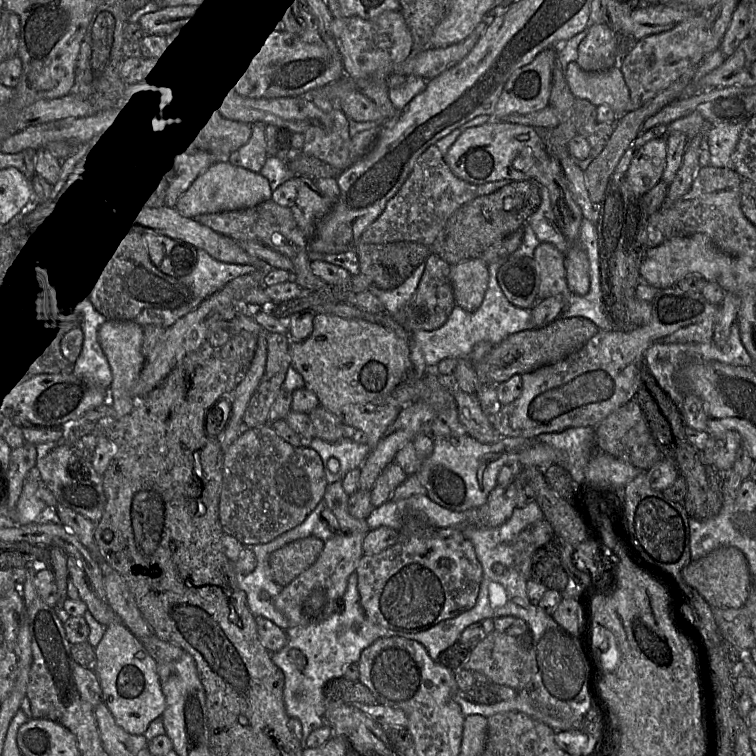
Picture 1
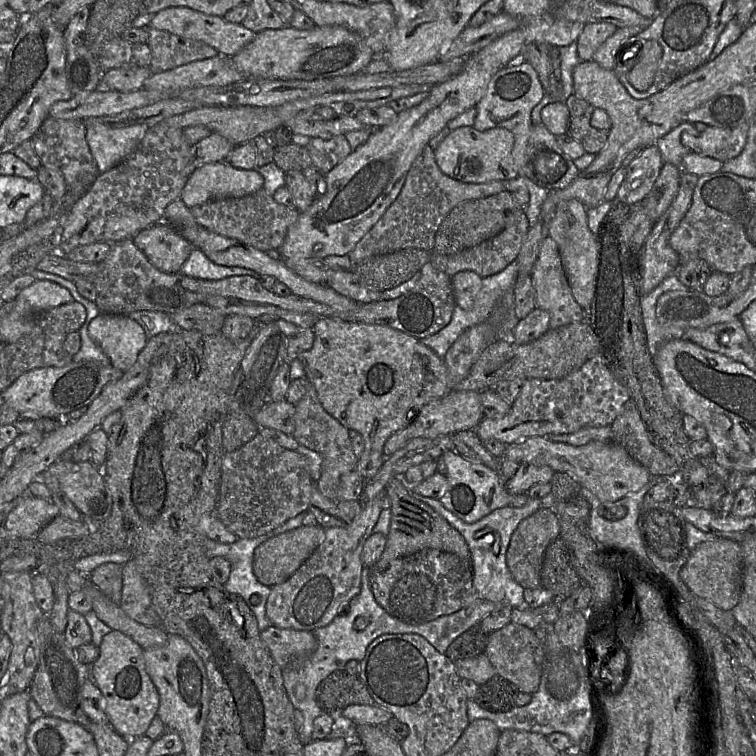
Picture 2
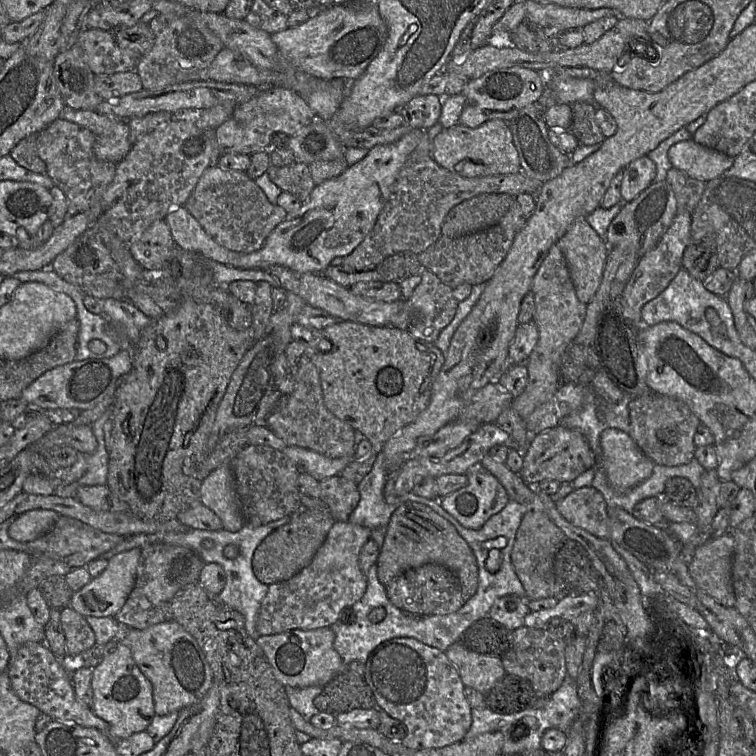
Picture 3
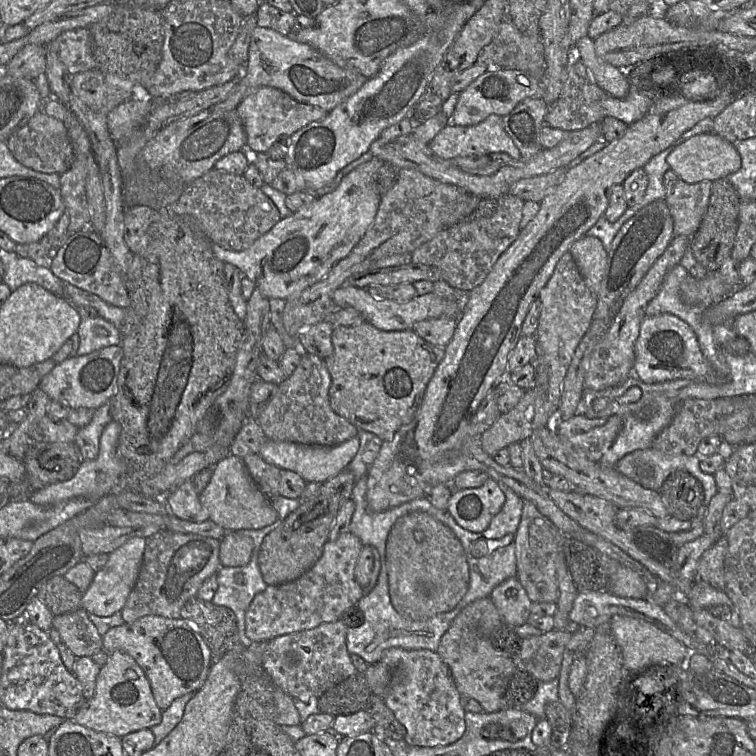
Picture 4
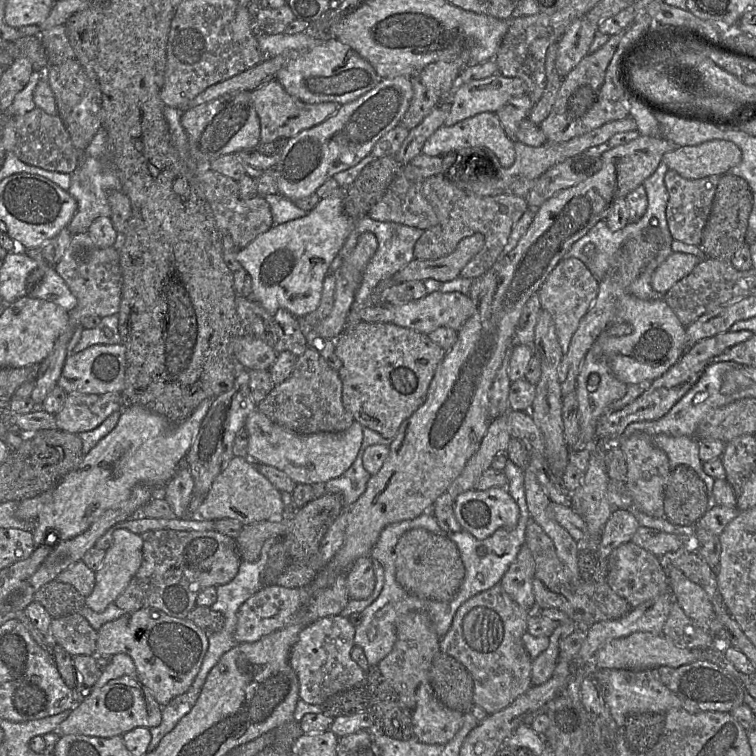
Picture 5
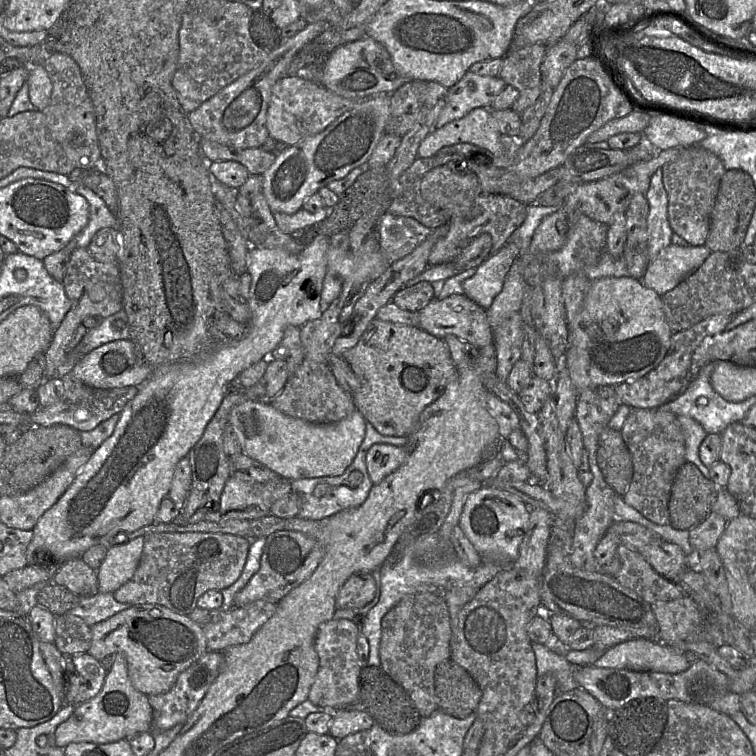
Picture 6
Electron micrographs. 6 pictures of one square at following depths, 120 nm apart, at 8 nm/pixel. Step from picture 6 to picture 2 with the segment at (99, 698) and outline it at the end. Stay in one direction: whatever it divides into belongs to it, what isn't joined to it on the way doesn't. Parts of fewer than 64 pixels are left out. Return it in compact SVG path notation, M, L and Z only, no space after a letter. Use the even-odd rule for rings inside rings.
M120 631L106 634L97 660L90 666L90 676L100 690L109 724L131 741L144 736L157 716L160 697L145 668L144 649Z

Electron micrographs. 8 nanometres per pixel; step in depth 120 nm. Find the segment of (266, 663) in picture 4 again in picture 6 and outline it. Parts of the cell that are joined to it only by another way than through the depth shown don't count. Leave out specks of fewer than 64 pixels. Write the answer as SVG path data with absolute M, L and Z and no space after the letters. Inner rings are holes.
M331 619L319 626L314 640L319 657L319 669L308 695L308 700L315 706L334 711L359 699L361 667L356 653L357 636L358 629L351 620Z

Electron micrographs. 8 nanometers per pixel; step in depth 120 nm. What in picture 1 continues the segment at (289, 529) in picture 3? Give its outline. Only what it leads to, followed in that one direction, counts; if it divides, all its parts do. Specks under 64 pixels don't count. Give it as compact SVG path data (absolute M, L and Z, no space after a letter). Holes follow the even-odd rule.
M310 535L275 550L269 560L273 580L282 587L288 585L316 561L324 542Z

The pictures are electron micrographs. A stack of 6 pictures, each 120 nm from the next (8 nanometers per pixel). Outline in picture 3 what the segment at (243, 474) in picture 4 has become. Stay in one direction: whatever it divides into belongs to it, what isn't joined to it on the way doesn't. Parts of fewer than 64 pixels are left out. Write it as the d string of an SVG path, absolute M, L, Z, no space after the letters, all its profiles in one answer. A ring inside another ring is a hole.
M231 463L219 466L204 479L200 487L200 501L221 519L225 530L236 532L245 525Z

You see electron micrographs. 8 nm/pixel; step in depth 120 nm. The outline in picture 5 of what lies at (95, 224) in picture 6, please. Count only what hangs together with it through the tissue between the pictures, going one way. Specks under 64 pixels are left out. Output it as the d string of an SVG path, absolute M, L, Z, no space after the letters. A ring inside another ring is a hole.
M101 127L84 151L84 154L81 155L80 153L80 164L75 172L71 174L72 182L68 192L77 201L77 211L68 225L72 235L88 231L88 228L97 217L111 217L108 194L112 190L120 190L120 180L115 171L108 165L107 140L108 134Z

